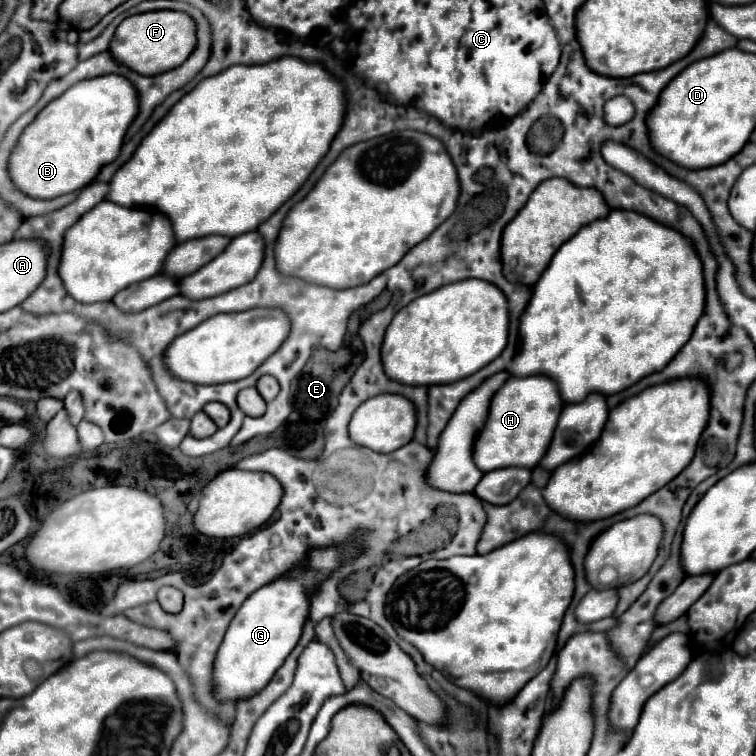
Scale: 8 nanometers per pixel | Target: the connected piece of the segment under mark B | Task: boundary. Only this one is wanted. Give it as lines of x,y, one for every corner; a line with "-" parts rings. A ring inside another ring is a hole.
118,74
74,84
44,106
34,122
24,128
8,158
10,180
22,194
38,200
52,200
88,186
100,168
118,156
124,132
136,114
138,94

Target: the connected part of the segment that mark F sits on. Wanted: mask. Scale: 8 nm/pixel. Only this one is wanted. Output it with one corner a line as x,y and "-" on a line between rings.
156,10
128,16
116,28
114,40
110,42
110,54
118,64
142,76
156,76
180,66
196,46
196,24
184,12

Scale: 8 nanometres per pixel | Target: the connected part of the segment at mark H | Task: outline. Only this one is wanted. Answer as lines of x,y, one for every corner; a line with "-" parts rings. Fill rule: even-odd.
546,376
508,378
504,386
492,396
486,422
474,438
472,460
476,468
484,474
504,466
534,468
544,456
562,412
562,400
558,396
556,384

